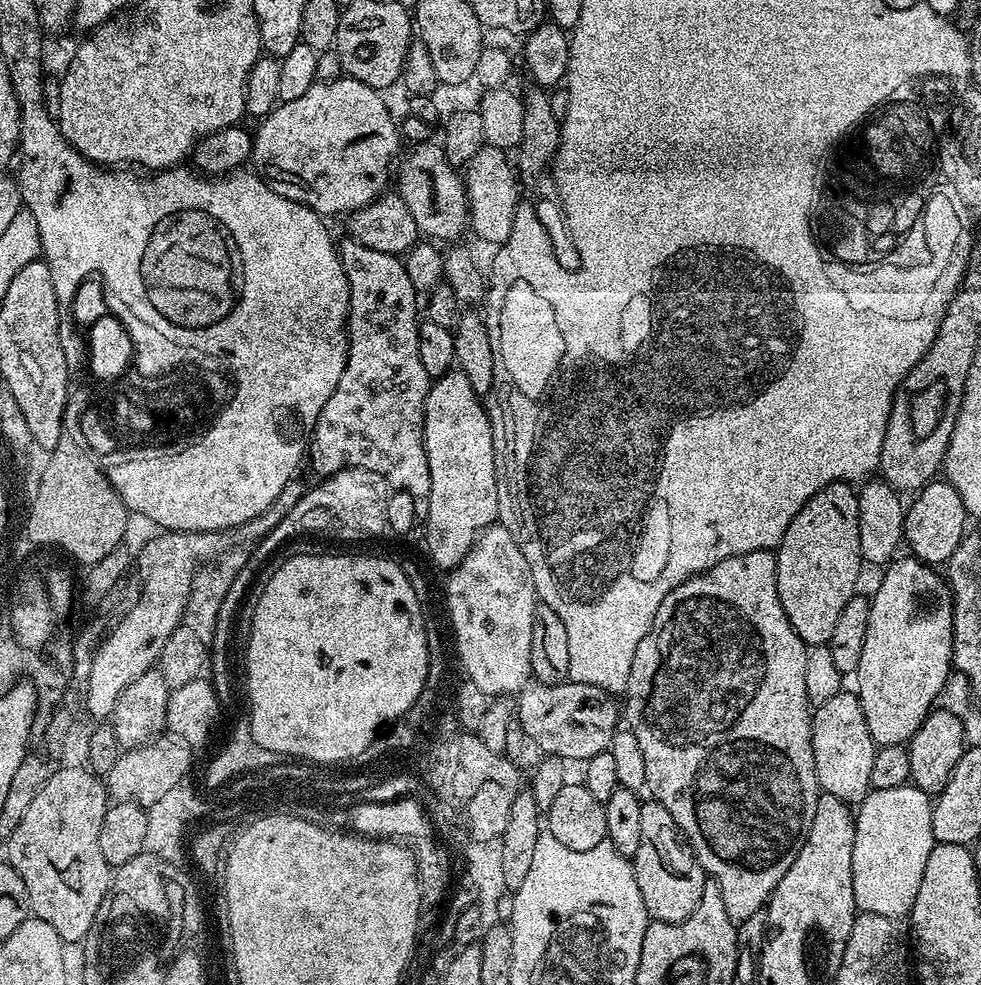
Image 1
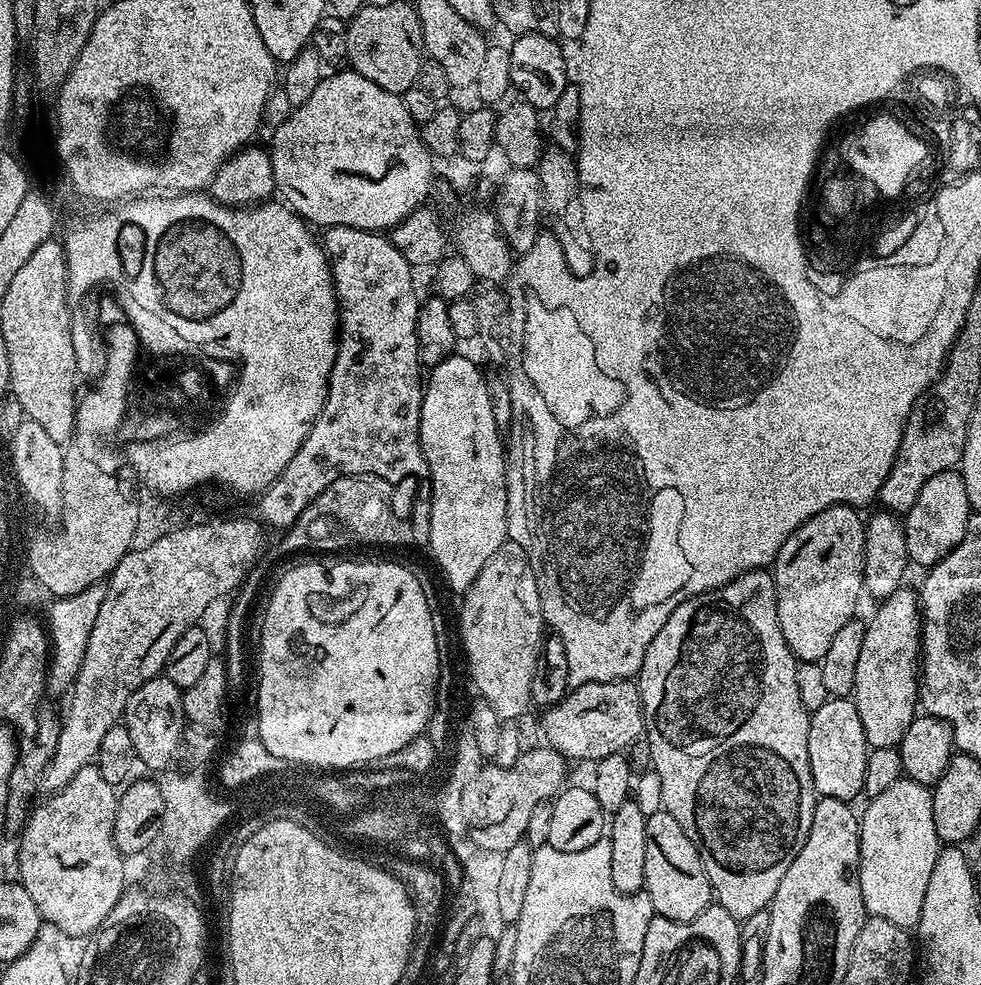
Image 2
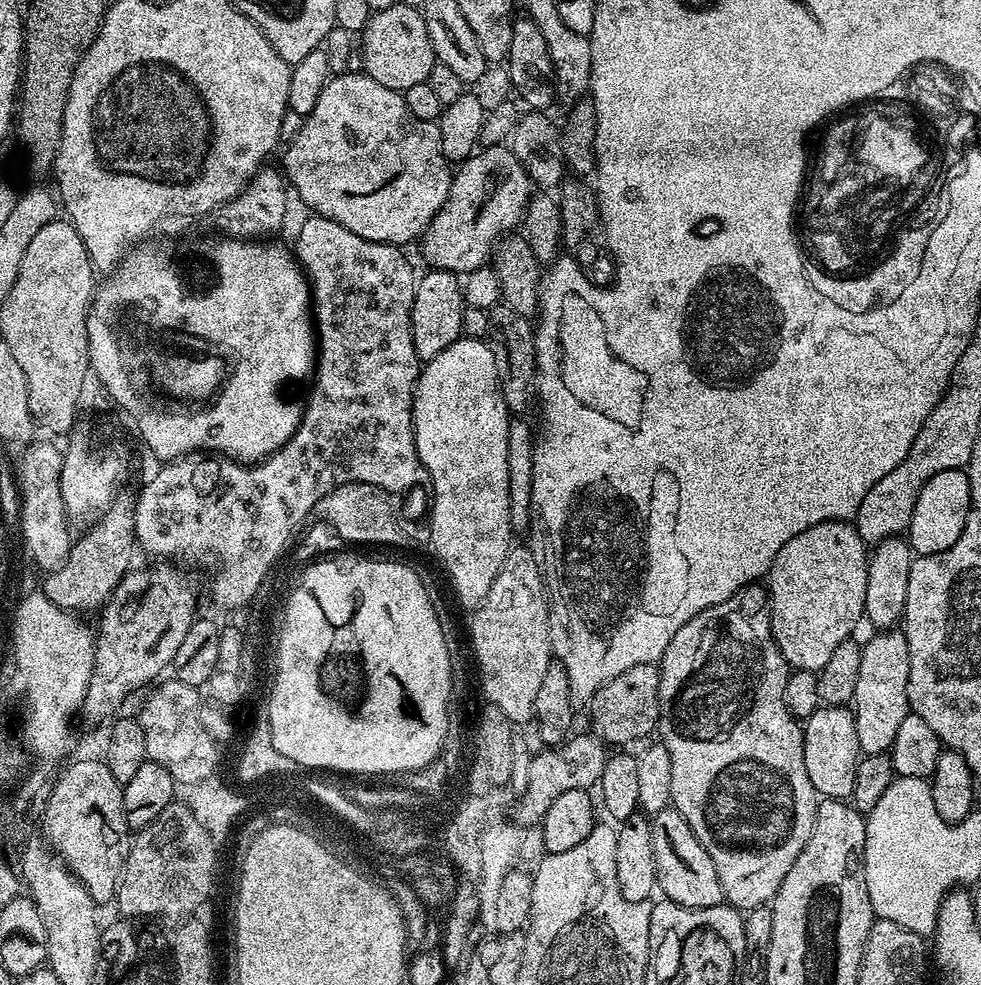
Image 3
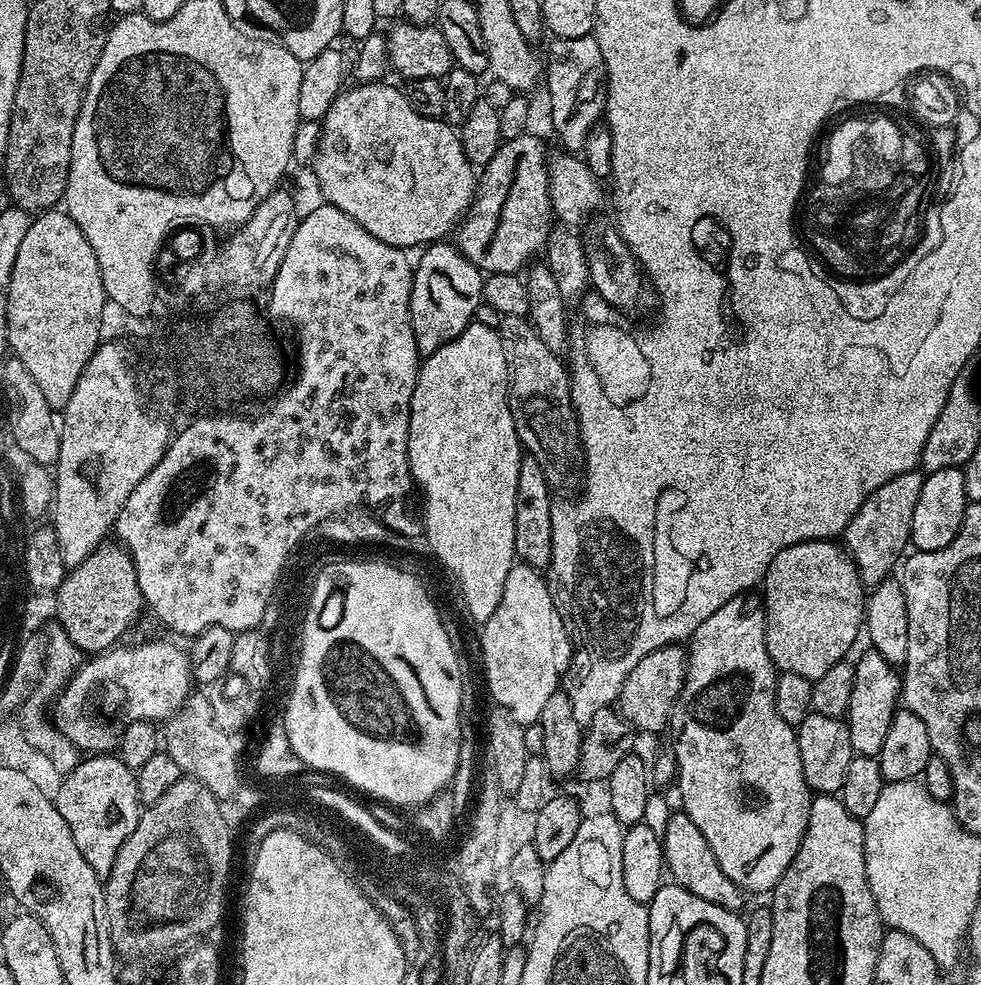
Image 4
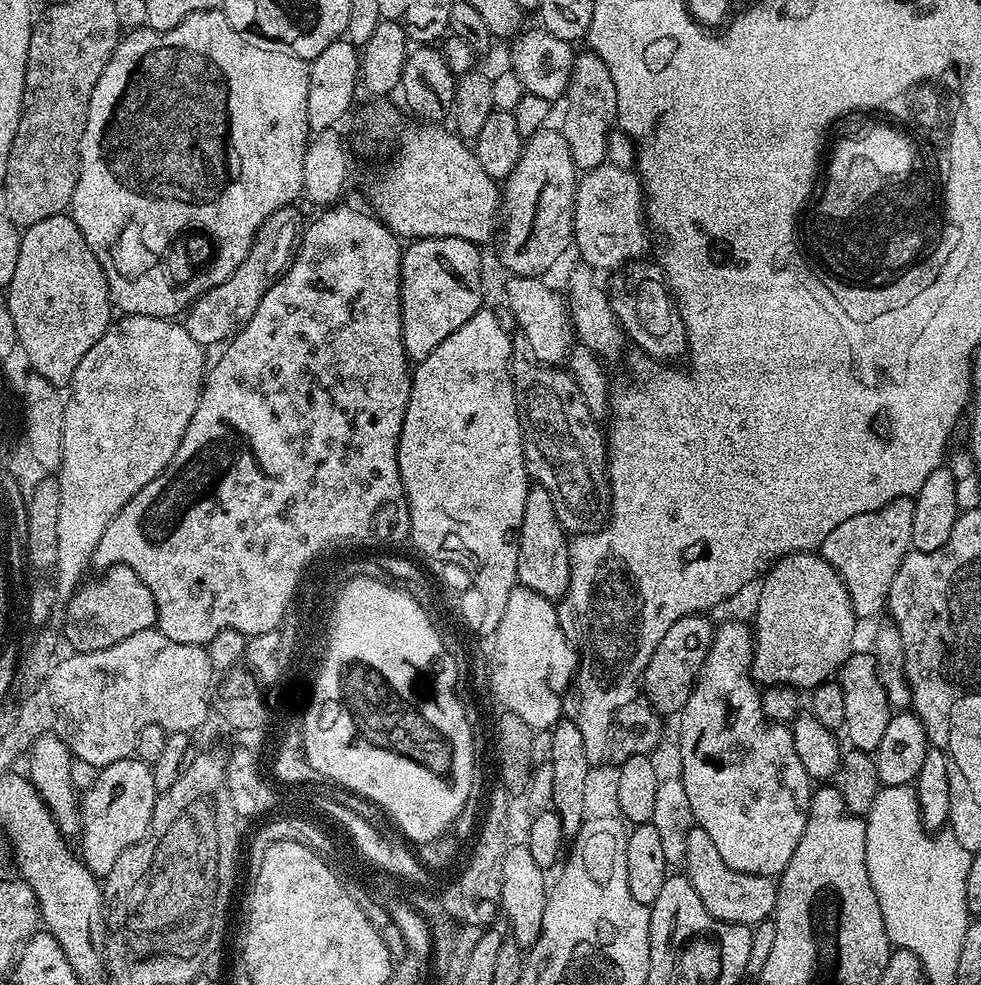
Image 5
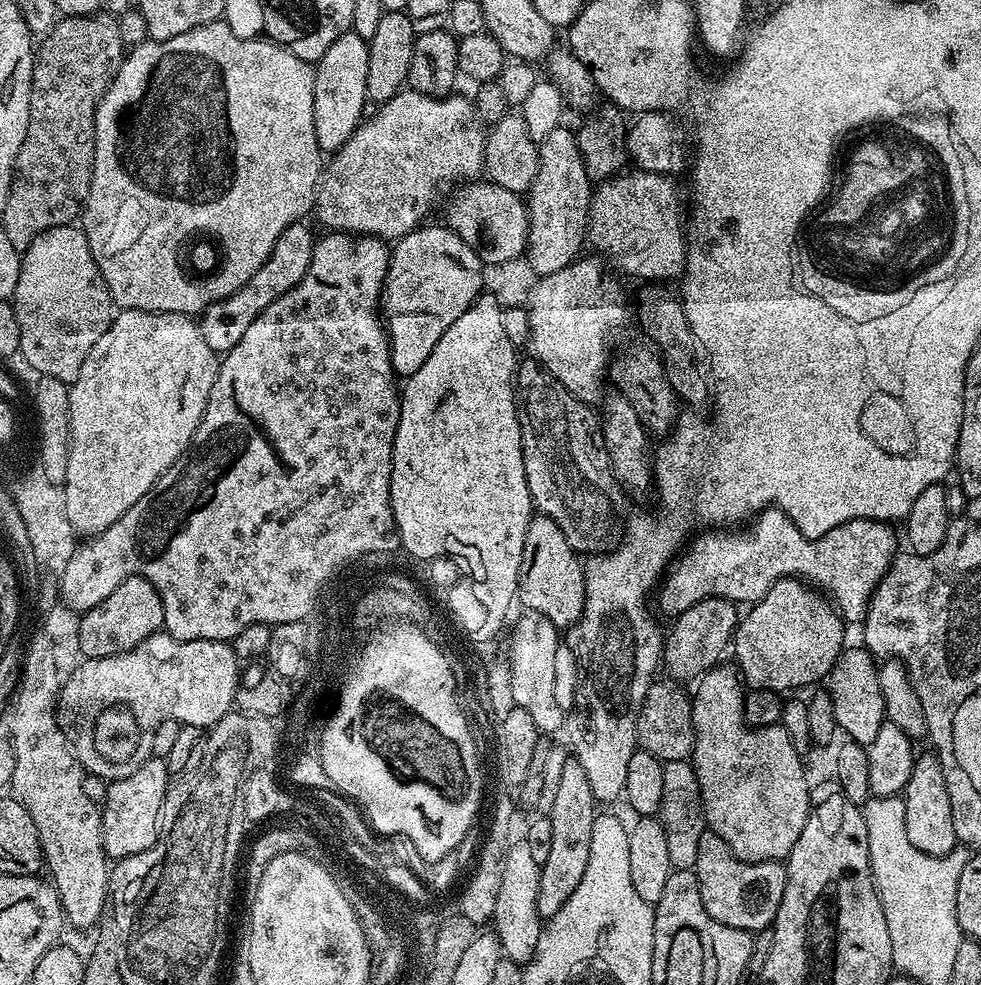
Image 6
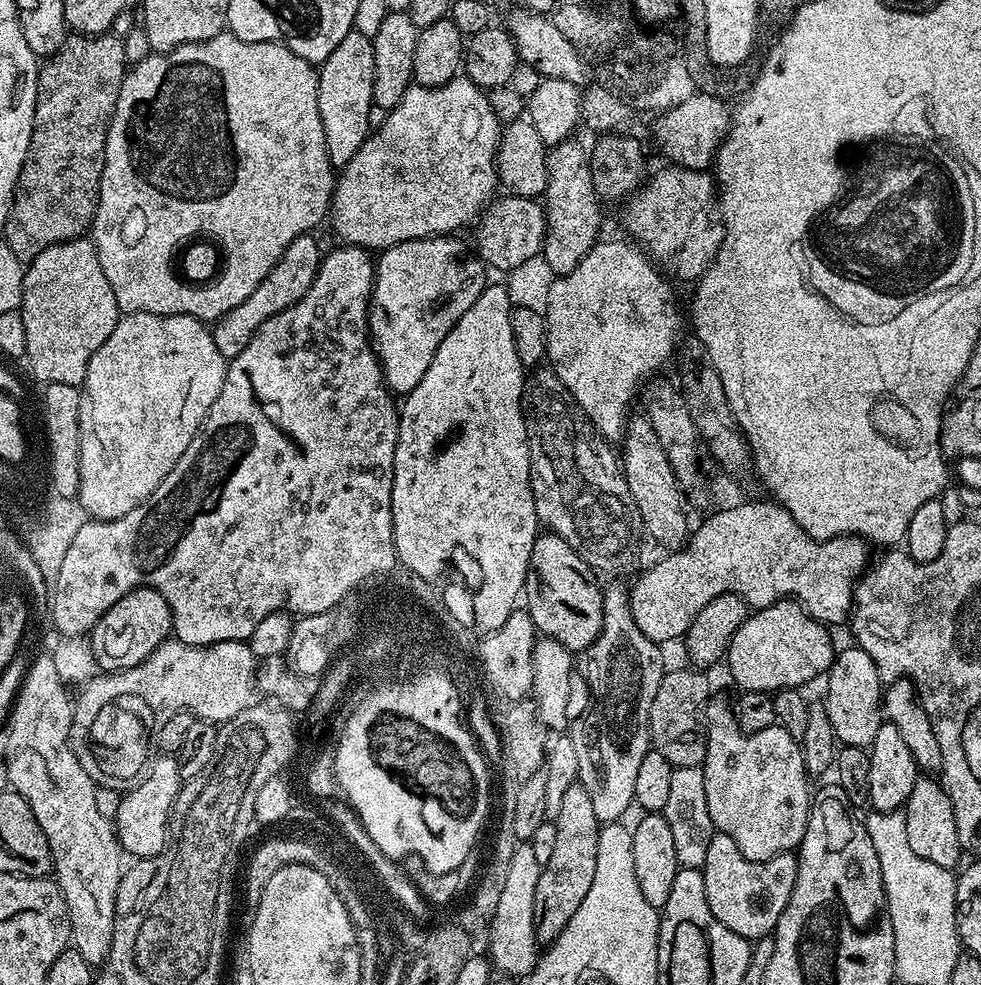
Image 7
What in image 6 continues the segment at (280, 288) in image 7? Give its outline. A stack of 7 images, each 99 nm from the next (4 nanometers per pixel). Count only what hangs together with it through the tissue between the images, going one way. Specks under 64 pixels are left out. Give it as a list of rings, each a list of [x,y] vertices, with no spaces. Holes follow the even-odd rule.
[[[301,222],[286,226],[286,230],[278,234],[278,242],[274,242],[274,250],[270,258],[262,262],[258,274],[254,274],[254,278],[250,278],[250,282],[246,282],[242,290],[214,302],[199,317],[200,333],[202,338],[206,338],[210,350],[214,350],[217,354],[227,354],[231,348],[238,346],[238,342],[242,342],[242,334],[246,334],[247,328],[254,323],[254,318],[258,318],[258,314],[262,314],[262,310],[266,310],[270,302],[282,298],[286,290],[302,282],[310,266],[314,243],[314,235],[312,236],[311,230],[306,225],[307,223]]]

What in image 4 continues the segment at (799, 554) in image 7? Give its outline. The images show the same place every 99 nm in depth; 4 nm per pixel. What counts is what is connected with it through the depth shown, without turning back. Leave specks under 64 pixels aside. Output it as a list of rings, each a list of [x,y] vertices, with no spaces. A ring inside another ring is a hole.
[[[920,470],[890,478],[890,482],[878,486],[878,490],[874,490],[870,498],[862,502],[858,514],[850,518],[846,530],[842,533],[842,547],[848,553],[848,557],[856,563],[860,580],[865,586],[875,586],[889,579],[901,559],[900,551],[904,547],[906,549],[909,547],[914,522],[914,505],[918,503],[918,494],[922,490],[924,478],[925,473]]]

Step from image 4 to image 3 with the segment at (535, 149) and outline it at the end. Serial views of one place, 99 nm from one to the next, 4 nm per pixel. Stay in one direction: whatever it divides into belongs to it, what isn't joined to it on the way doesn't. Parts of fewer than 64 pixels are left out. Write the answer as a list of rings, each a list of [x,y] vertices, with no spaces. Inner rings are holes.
[[[493,144],[473,152],[455,169],[446,202],[440,207],[436,217],[428,223],[428,228],[419,241],[418,247],[424,251],[427,267],[457,274],[467,274],[485,267],[493,259],[494,249],[501,239],[515,233],[521,227],[524,213],[528,210],[528,202],[533,195],[532,179],[528,177],[528,171],[516,161],[511,147]]]

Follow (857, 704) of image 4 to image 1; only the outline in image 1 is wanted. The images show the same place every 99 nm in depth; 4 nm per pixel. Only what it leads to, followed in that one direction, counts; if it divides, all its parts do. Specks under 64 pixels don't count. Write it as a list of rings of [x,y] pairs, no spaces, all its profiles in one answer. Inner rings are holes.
[[[896,558],[883,569],[884,577],[880,580],[880,585],[876,588],[876,593],[870,596],[870,626],[866,626],[866,643],[862,645],[862,662],[858,662],[858,670],[854,674],[855,691],[862,702],[862,710],[866,714],[866,726],[870,726],[870,734],[878,746],[886,744],[907,745],[913,734],[922,726],[922,722],[927,718],[928,713],[933,711],[936,699],[940,696],[940,691],[944,688],[944,683],[948,680],[948,675],[953,675],[954,665],[952,663],[952,589],[948,587],[948,581],[943,575],[940,576],[935,567],[930,564],[923,564],[921,560],[907,558],[900,560]]]

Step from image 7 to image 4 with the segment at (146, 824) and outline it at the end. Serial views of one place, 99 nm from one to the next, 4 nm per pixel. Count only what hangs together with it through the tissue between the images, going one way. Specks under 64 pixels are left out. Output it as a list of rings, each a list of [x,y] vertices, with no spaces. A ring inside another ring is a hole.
[[[89,755],[63,777],[61,789],[54,795],[54,803],[58,814],[66,818],[66,826],[70,826],[70,834],[74,834],[78,850],[82,850],[82,858],[90,862],[96,876],[107,878],[122,842],[134,834],[134,826],[140,821],[142,805],[136,772],[128,768],[119,755]]]

